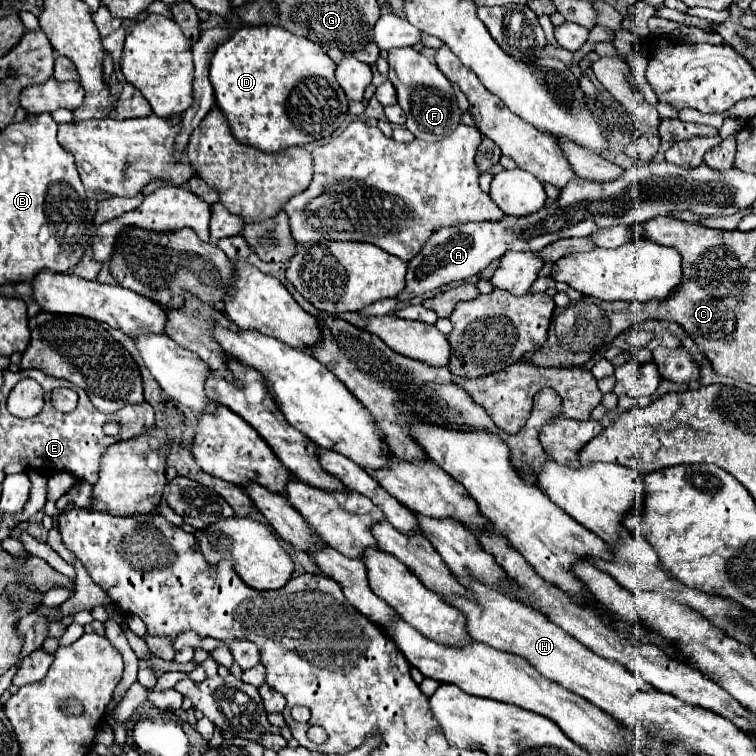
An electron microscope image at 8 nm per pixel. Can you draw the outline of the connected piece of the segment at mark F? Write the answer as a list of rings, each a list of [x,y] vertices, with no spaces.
[[[395,48],[389,52],[389,80],[397,88],[399,106],[407,114],[405,128],[425,142],[437,142],[449,136],[459,126],[461,110],[457,106],[455,94],[451,90],[449,80],[441,74],[441,70],[429,62],[423,54],[413,48]]]

